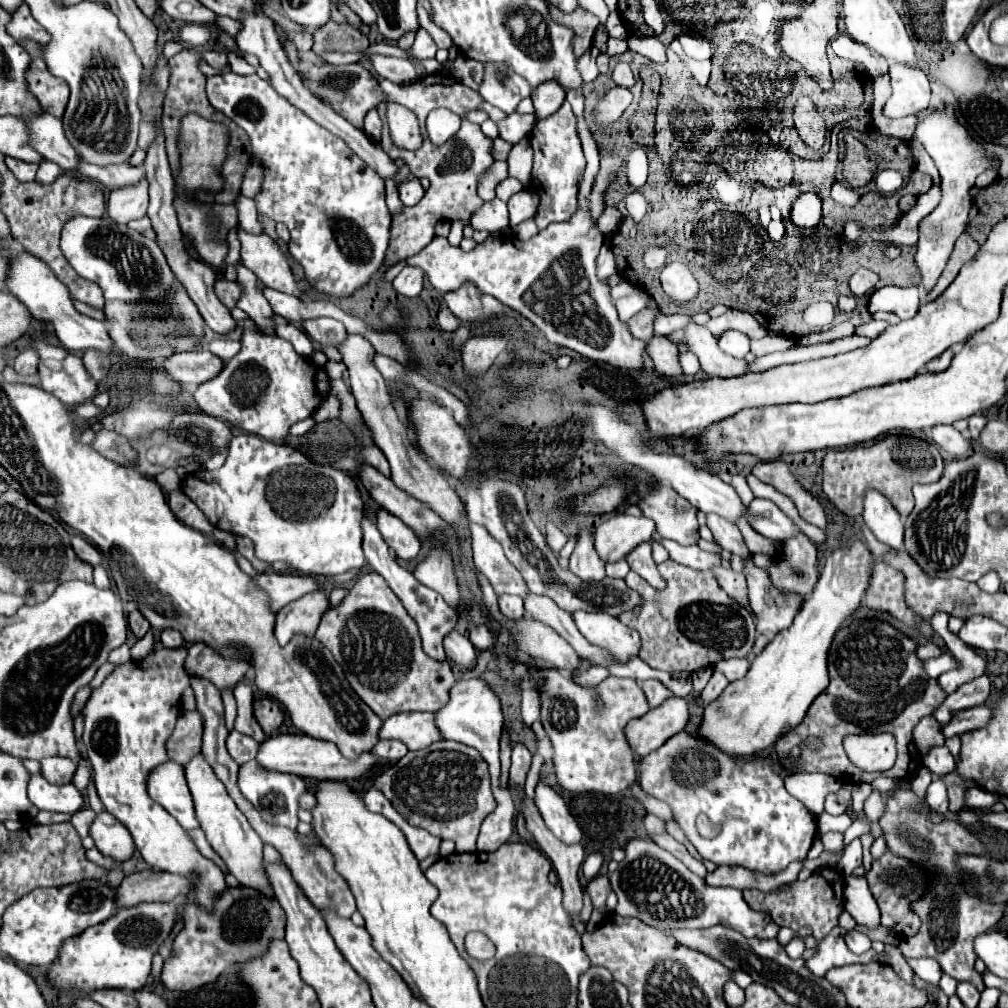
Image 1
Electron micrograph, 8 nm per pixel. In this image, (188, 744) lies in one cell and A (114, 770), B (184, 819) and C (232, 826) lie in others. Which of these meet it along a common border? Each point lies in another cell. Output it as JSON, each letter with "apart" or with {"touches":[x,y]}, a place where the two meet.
{"A":{"touches":[170,734]},"B":{"touches":[176,762]},"C":{"touches":[191,757]}}

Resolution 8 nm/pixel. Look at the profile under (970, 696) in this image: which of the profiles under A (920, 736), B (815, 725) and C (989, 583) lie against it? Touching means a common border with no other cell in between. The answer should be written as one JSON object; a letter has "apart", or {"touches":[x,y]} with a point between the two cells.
{"A":{"touches":[936,719]},"B":{"touches":[939,705]},"C":"apart"}

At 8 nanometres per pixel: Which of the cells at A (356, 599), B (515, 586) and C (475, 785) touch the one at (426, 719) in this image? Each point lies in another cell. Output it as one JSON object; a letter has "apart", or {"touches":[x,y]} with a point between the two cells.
{"A":{"touches":[408,711]},"B":"apart","C":{"touches":[426,746]}}

